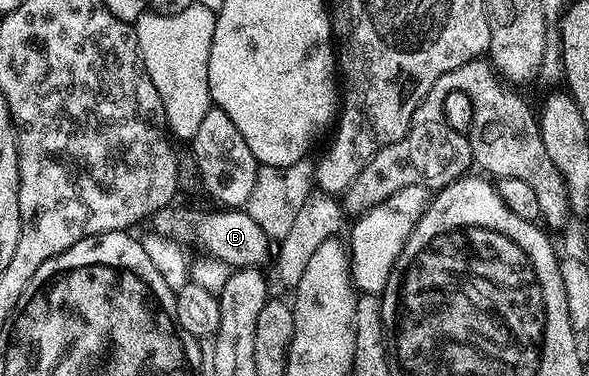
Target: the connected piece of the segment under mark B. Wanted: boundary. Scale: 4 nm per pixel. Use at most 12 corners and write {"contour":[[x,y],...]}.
{"contour":[[163,207],[158,238],[238,269],[262,266],[271,240],[244,208]]}

